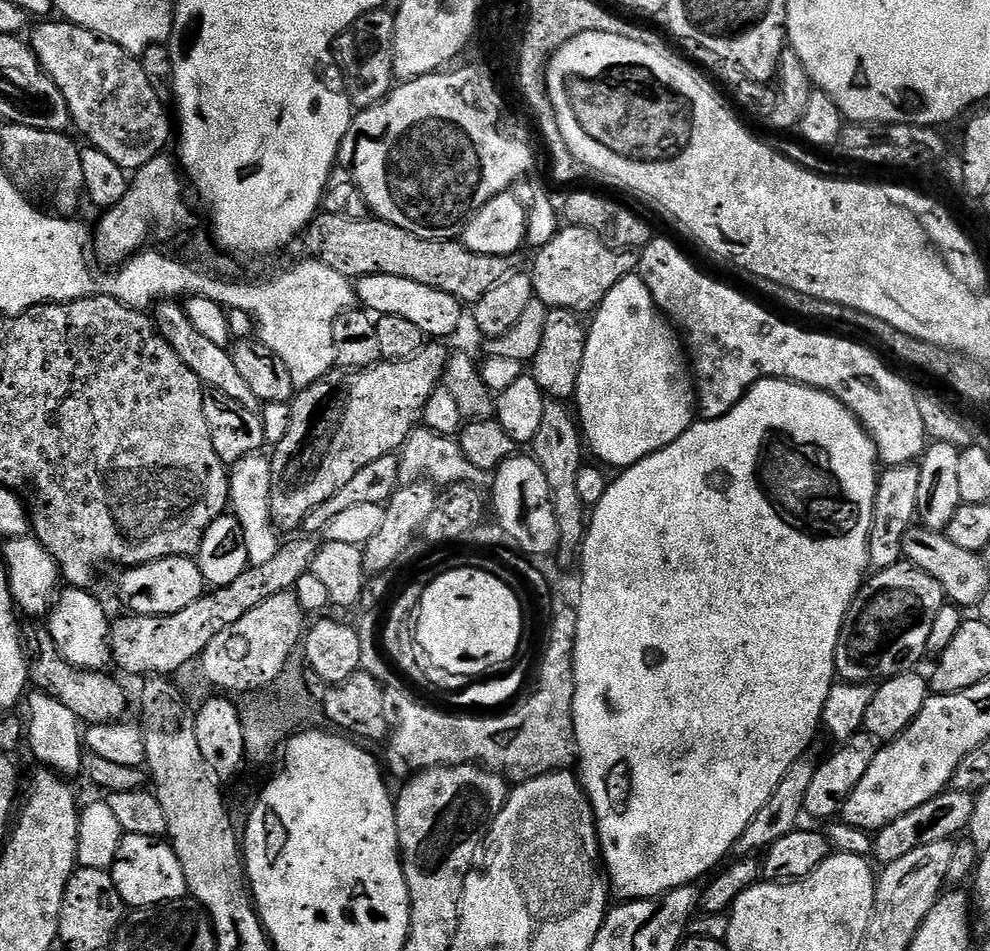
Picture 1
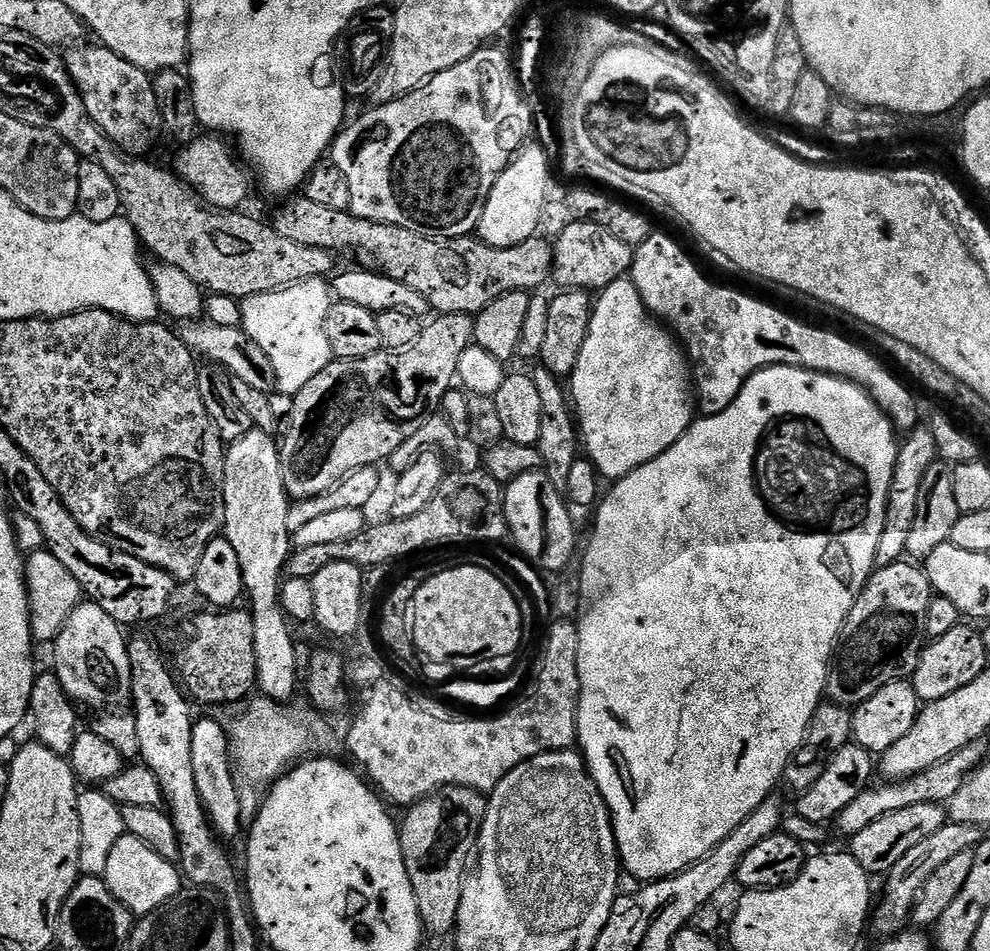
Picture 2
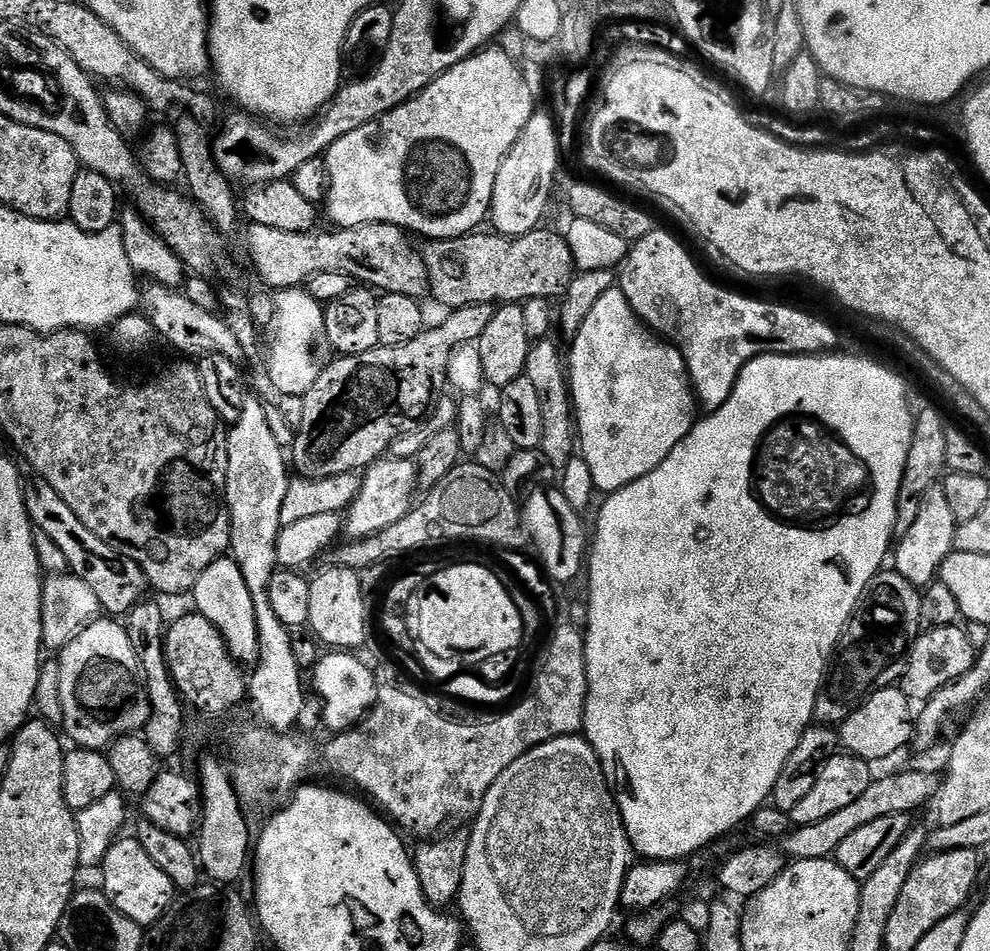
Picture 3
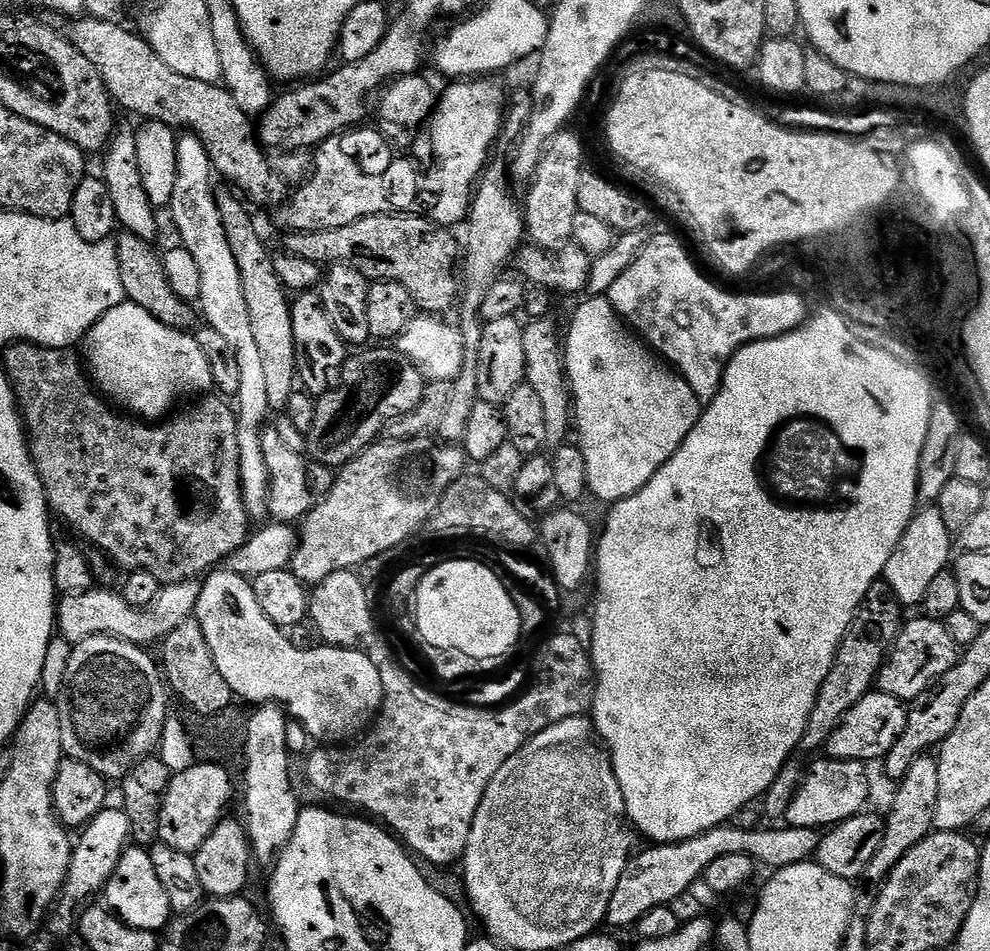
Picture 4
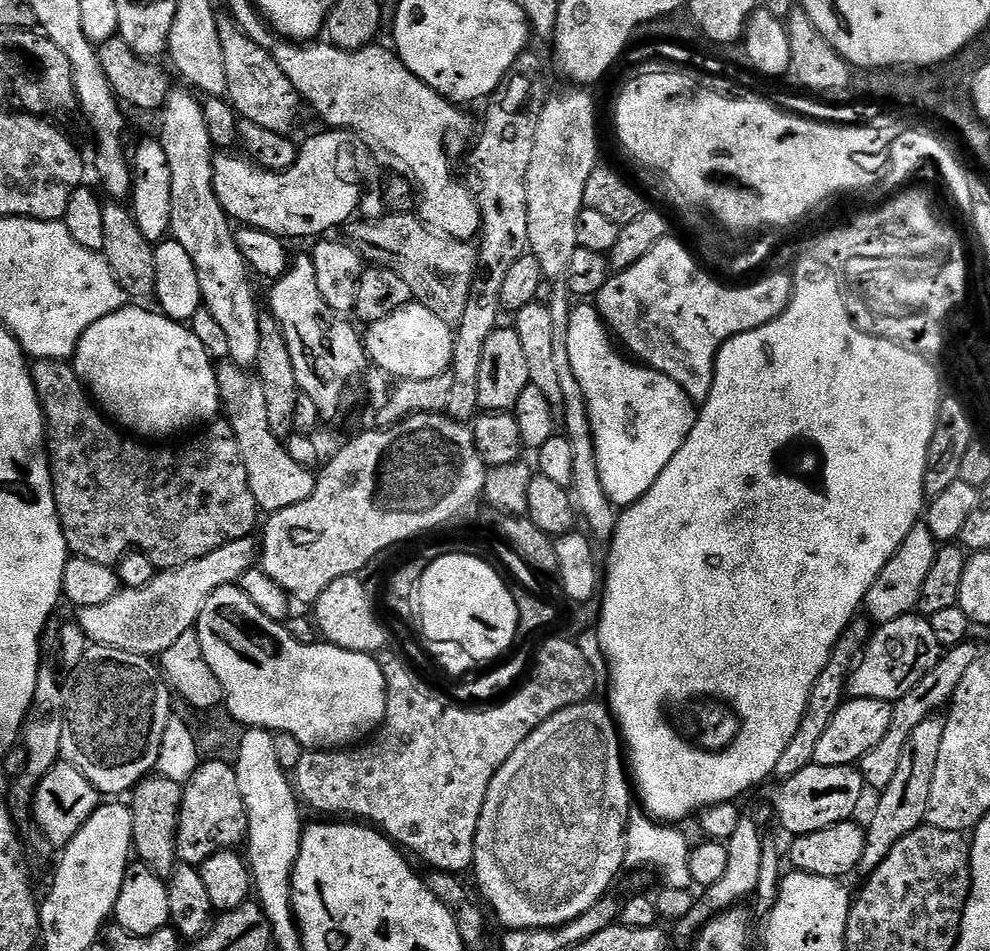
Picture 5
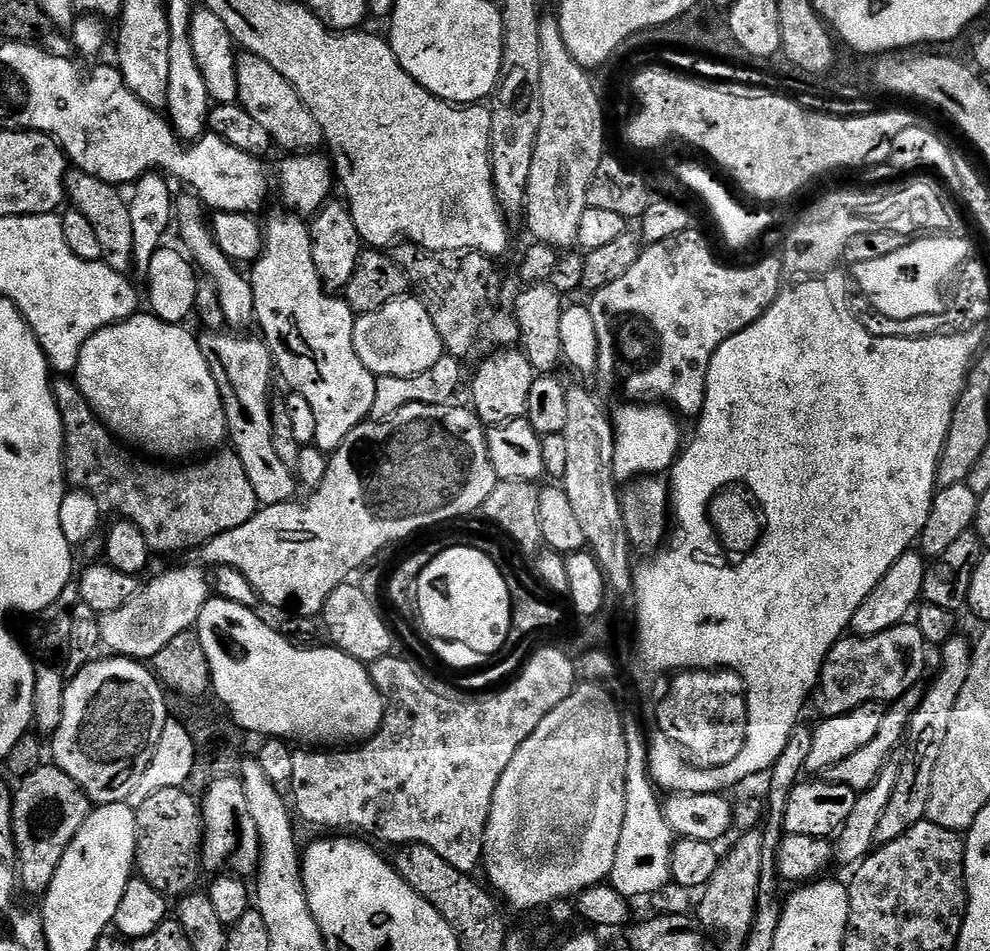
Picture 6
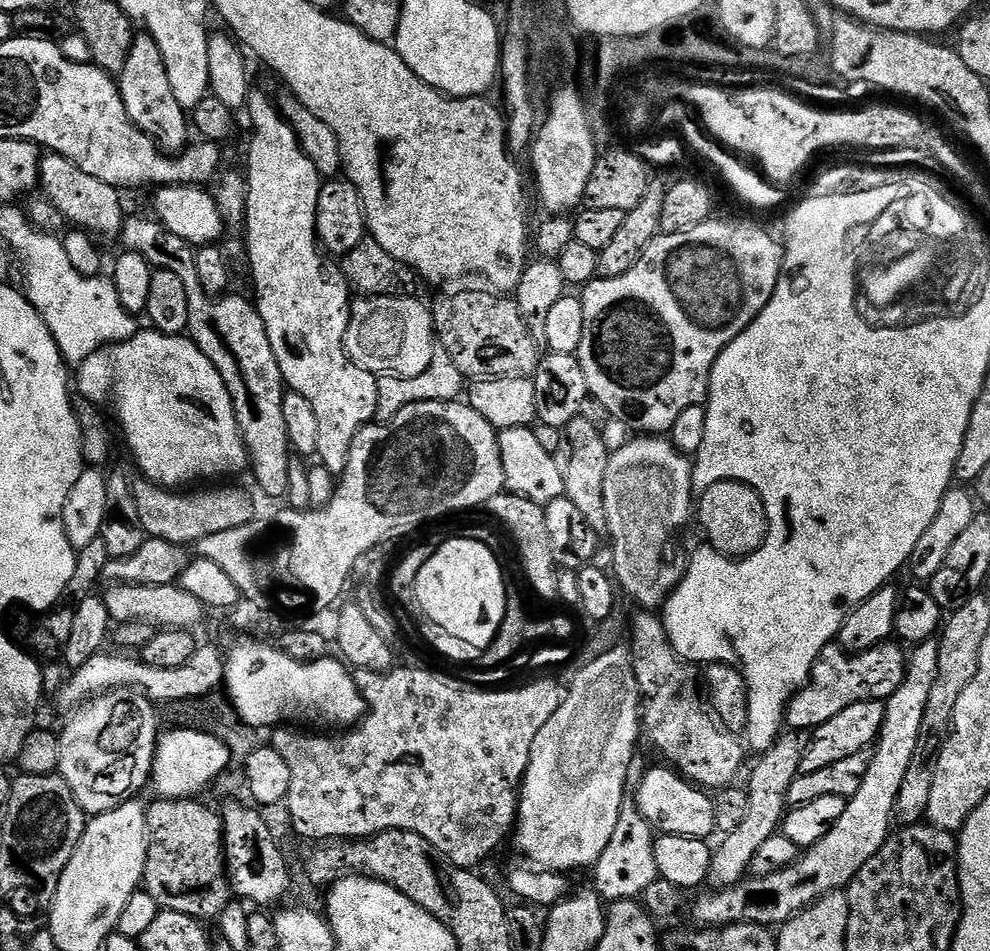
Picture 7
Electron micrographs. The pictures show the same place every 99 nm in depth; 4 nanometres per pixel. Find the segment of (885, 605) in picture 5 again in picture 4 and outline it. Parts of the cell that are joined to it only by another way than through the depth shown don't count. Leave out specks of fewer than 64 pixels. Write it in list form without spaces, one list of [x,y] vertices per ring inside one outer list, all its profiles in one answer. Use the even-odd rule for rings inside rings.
[[[924,506],[912,517],[912,521],[906,526],[894,554],[890,554],[890,562],[886,562],[884,575],[882,577],[885,584],[890,586],[890,590],[895,594],[896,601],[905,609],[923,605],[926,598],[926,590],[930,587],[932,579],[937,574],[942,574],[949,567],[953,559],[952,544],[954,548],[954,534],[946,526],[945,519],[942,518],[939,507]]]

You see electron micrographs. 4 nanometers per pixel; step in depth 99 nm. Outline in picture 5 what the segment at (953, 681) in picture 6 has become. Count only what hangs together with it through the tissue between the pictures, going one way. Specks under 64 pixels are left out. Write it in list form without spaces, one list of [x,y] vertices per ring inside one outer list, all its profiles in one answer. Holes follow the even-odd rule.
[[[943,715],[928,716],[926,722],[910,734],[910,742],[902,750],[902,762],[898,762],[898,771],[890,781],[890,786],[879,793],[876,809],[872,812],[872,821],[866,824],[864,837],[866,850],[862,850],[862,862],[859,871],[871,874],[886,862],[886,854],[906,838],[915,828],[921,827],[926,821],[926,806],[930,806],[930,782],[934,782],[934,766],[938,766],[938,750],[942,746],[944,733]]]

